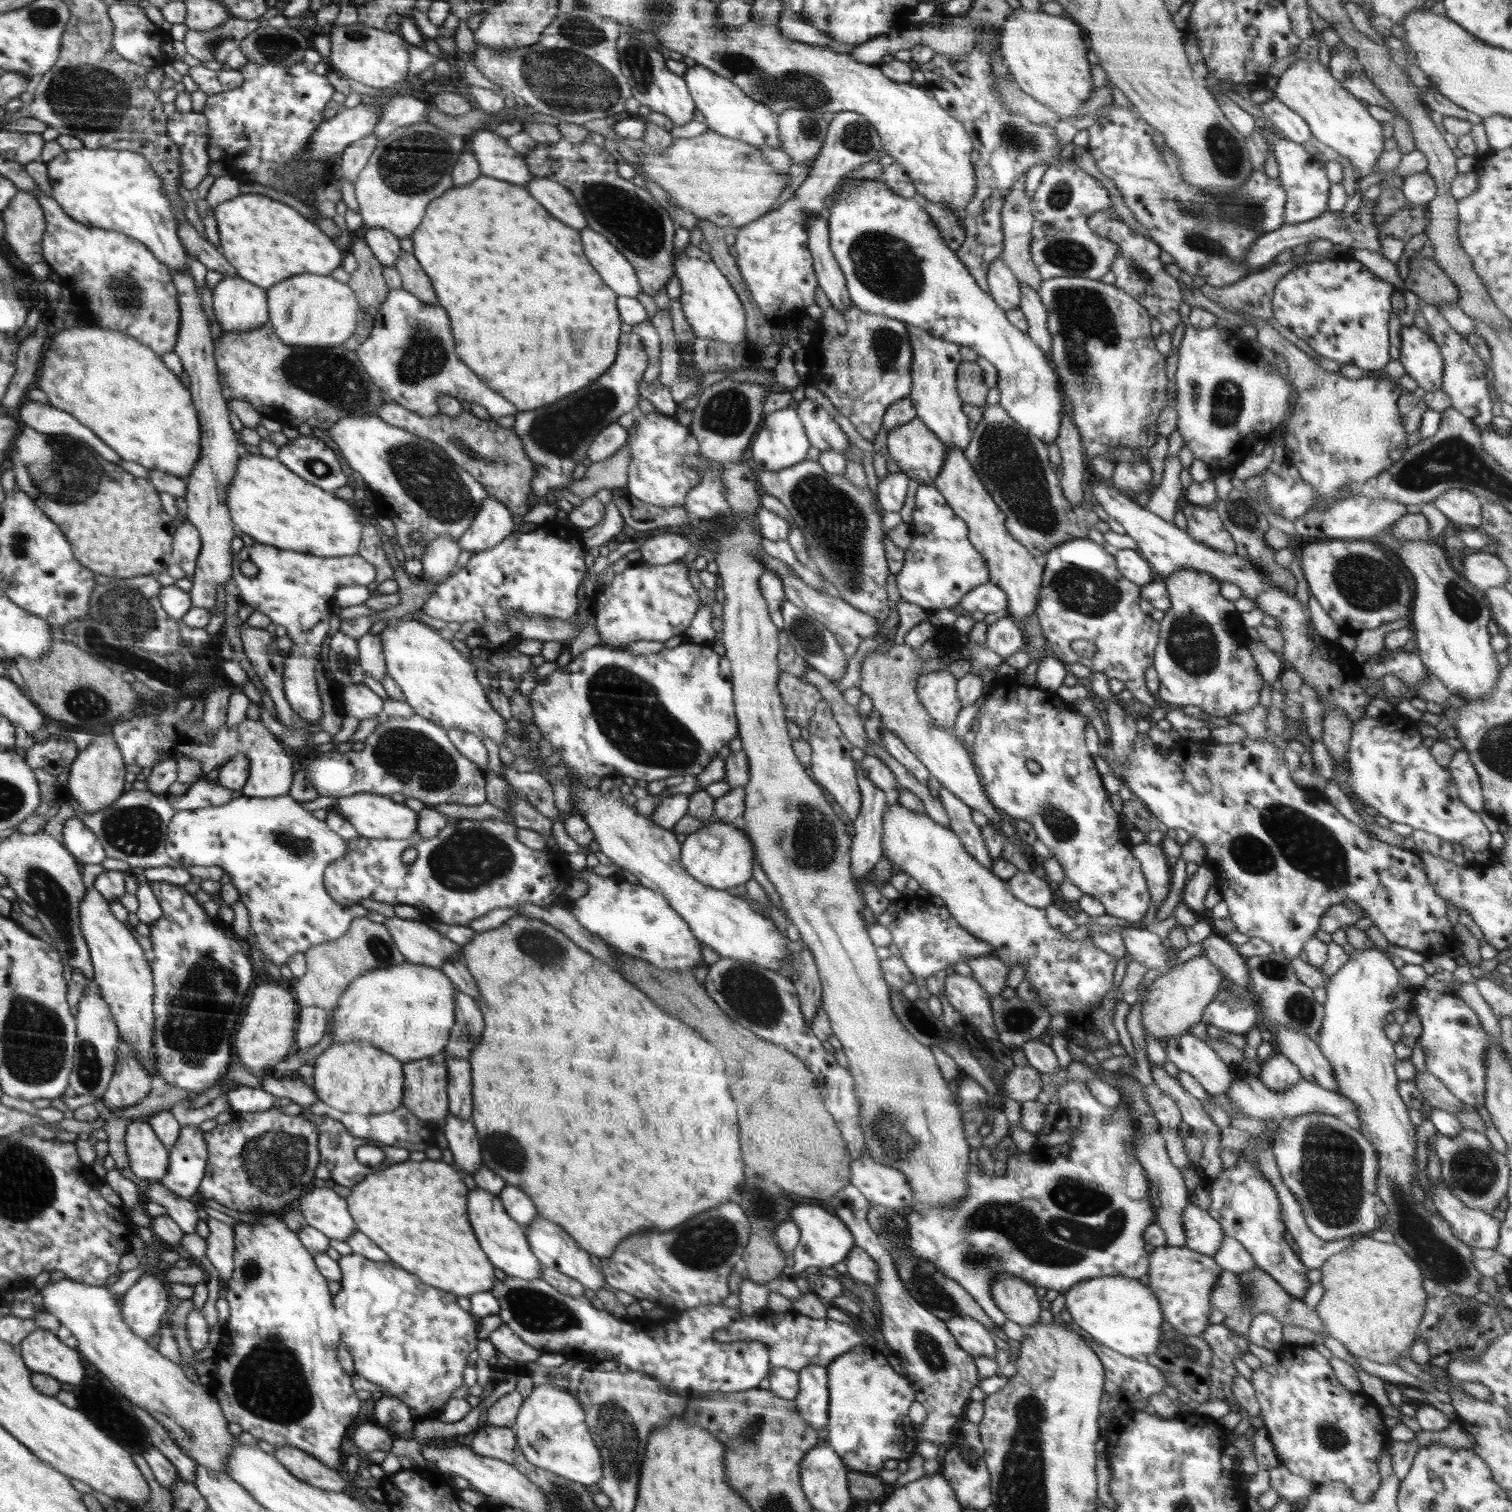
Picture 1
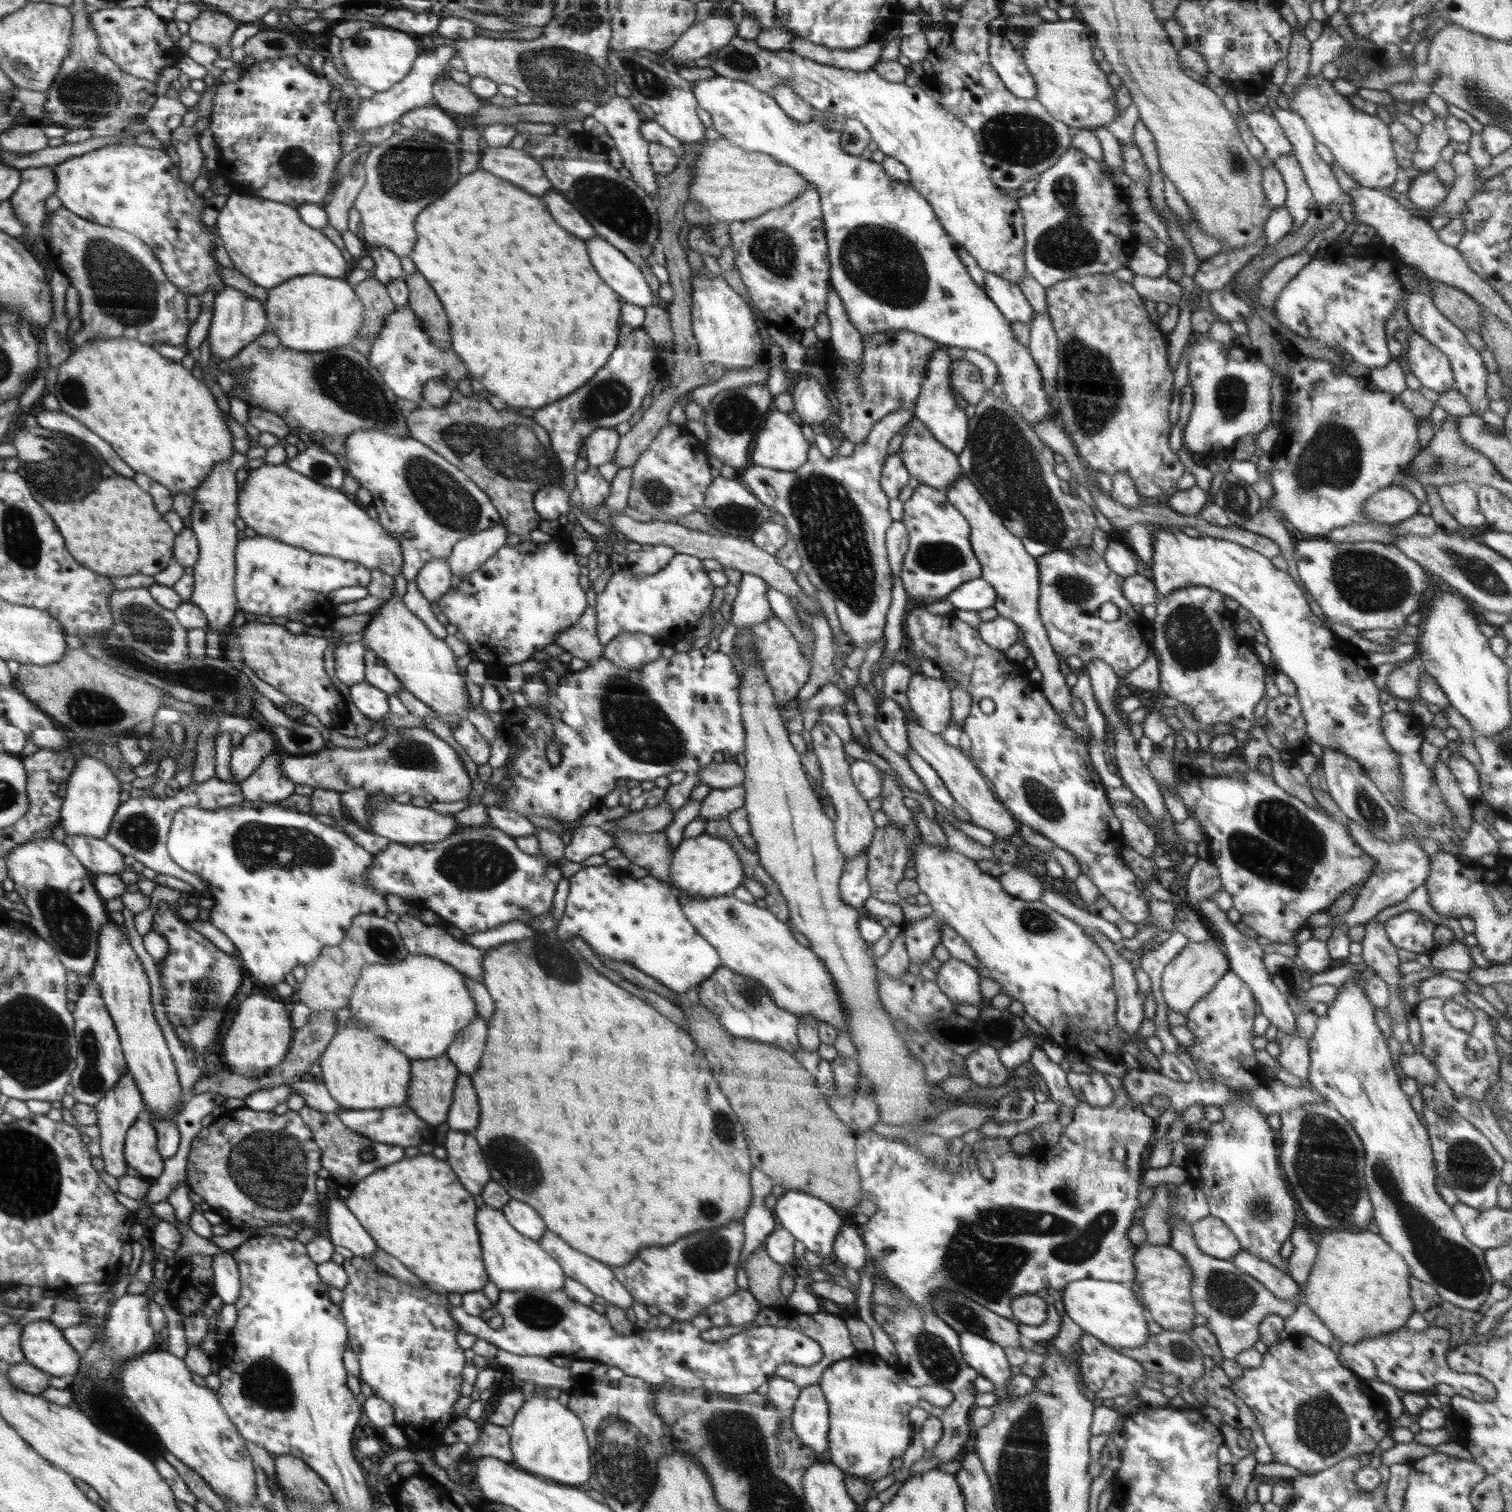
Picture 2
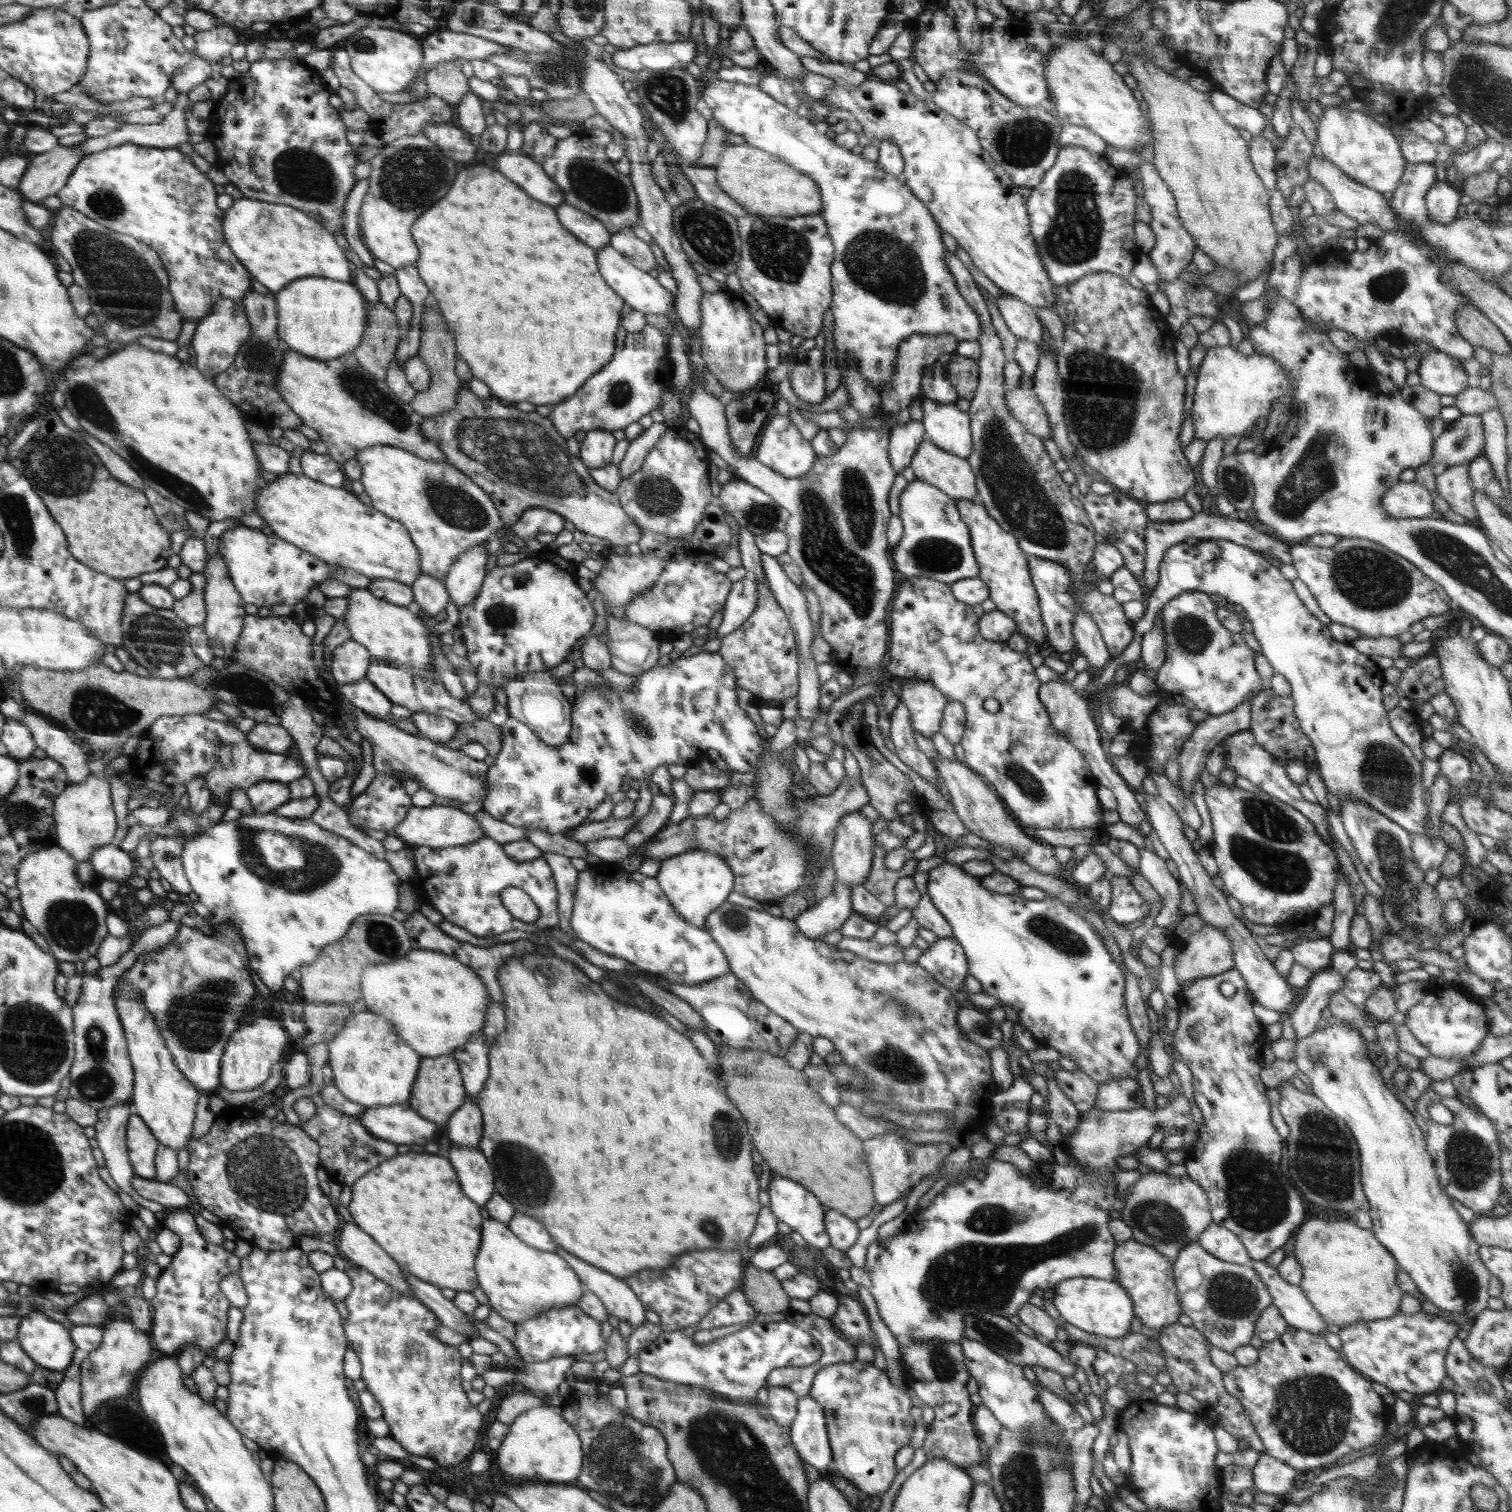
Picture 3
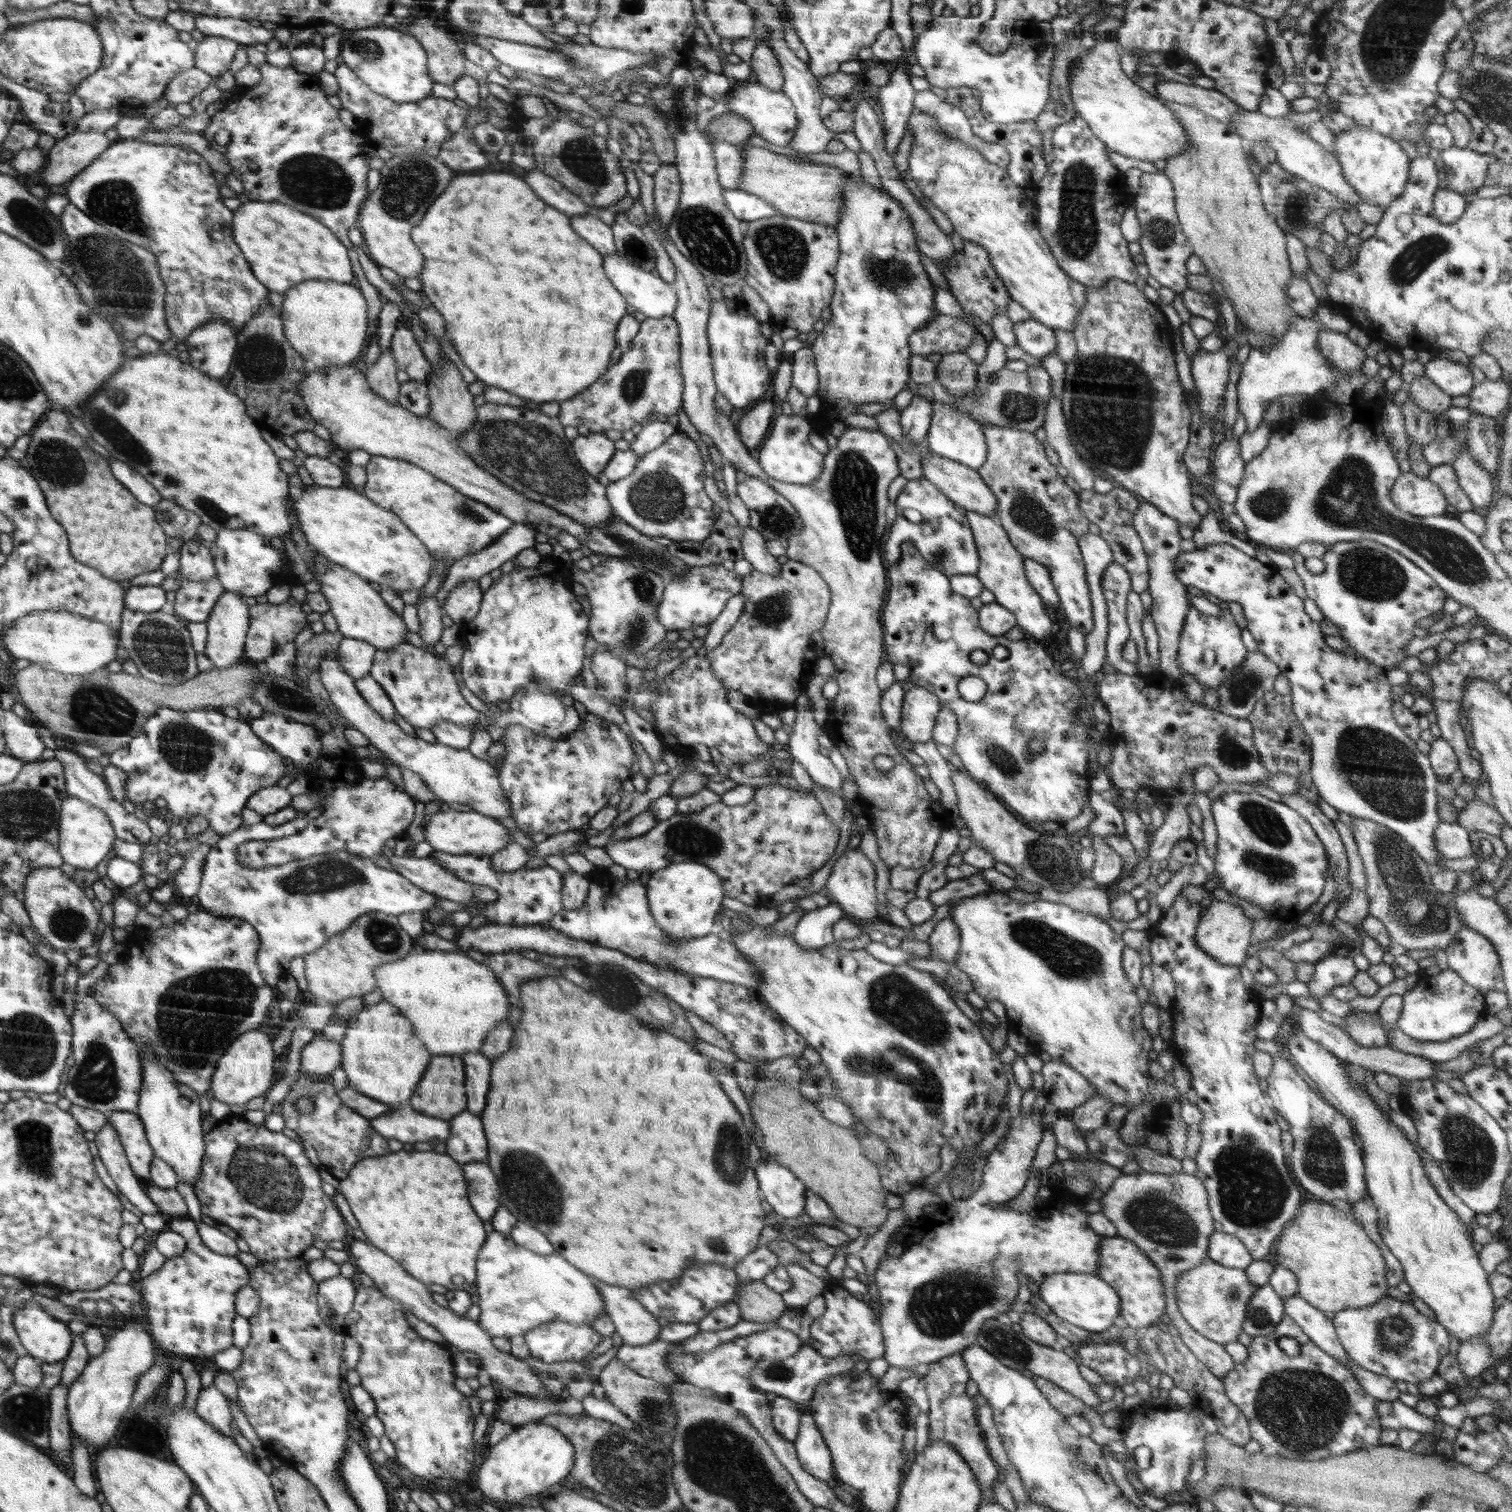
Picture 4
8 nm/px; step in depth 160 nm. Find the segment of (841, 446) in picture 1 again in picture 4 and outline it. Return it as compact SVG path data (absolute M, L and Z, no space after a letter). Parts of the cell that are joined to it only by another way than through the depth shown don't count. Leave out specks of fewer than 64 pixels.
M806 345L790 356L792 384L806 397L814 396L818 390L819 376L814 362L811 345Z

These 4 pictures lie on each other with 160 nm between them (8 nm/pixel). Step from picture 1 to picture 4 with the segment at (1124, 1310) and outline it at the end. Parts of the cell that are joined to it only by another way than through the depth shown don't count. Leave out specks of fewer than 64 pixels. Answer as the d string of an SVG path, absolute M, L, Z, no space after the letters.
M1063 1272L1051 1274L1035 1289L1054 1314L1086 1331L1100 1332L1105 1335L1106 1330L1113 1325L1114 1318L1120 1315L1121 1298L1119 1294L1112 1288L1112 1285L1092 1273Z

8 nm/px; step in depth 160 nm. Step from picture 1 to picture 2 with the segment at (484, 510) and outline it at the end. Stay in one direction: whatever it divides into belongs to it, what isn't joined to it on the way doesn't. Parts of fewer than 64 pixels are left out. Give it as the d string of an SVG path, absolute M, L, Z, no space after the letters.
M504 522L496 523L488 531L478 532L465 537L452 548L448 556L450 572L456 578L465 578L486 563L500 548L503 548L509 537Z

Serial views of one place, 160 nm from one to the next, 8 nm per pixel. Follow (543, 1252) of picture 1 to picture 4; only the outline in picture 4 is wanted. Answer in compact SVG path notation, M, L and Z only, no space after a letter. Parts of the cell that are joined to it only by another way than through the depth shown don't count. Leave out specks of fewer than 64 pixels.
M595 1280L595 1284L605 1300L608 1318L624 1345L642 1346L654 1343L659 1338L662 1327L657 1317L640 1304L634 1290L612 1286L601 1280Z

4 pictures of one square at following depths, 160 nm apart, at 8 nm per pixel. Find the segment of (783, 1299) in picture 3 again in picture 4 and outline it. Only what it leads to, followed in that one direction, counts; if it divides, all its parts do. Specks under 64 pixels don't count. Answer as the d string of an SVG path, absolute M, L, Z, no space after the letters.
M761 1280L741 1284L736 1303L742 1319L766 1322L769 1325L773 1325L787 1309L782 1295Z

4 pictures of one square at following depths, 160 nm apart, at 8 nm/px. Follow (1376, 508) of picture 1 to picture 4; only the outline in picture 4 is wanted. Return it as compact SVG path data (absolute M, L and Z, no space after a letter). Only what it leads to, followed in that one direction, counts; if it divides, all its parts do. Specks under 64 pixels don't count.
M1412 471L1401 473L1390 492L1390 498L1396 508L1416 517L1447 514L1448 502L1440 488L1427 478L1418 478Z

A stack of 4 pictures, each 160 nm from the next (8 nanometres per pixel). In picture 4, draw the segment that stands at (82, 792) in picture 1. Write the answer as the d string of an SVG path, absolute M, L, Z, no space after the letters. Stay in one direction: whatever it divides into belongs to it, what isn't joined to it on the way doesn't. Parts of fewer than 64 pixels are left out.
M70 794L61 806L60 852L63 853L63 862L80 870L94 869L110 852L110 846L115 842L114 838L117 838L114 831L114 826L102 808L96 808L86 800Z

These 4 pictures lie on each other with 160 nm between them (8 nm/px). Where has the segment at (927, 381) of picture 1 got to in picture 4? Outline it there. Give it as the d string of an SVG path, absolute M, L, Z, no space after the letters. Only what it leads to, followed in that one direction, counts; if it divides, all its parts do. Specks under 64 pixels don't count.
M936 402L936 404L931 405L933 415L926 440L931 452L965 464L974 470L979 469L984 464L988 454L988 447L981 424L950 404Z

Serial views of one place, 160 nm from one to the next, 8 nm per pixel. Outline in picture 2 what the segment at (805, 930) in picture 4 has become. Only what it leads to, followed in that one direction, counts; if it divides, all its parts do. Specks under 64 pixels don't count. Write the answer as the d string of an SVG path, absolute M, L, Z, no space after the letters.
M867 850L845 864L839 880L839 893L844 904L862 909L864 901L871 895L867 881L867 864Z

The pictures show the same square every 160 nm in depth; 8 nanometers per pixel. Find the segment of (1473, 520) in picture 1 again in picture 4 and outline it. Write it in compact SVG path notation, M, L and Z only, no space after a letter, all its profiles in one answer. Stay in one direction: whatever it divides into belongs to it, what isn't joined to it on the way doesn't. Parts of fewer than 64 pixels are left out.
M1439 464L1432 467L1432 470L1428 473L1427 480L1430 480L1430 482L1440 488L1440 492L1446 498L1446 502L1455 507L1459 513L1473 511L1472 502L1462 492L1455 468L1451 464Z

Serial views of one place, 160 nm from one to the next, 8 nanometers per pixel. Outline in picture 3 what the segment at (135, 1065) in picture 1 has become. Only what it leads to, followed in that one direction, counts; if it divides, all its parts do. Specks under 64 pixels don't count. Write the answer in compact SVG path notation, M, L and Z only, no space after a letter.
M128 1099L128 1103L122 1103L118 1105L118 1107L111 1107L106 1109L101 1109L98 1111L98 1122L93 1126L96 1130L95 1138L98 1142L98 1148L102 1150L104 1154L104 1158L106 1161L105 1167L108 1168L108 1172L110 1176L114 1179L114 1182L119 1186L119 1189L122 1192L126 1192L128 1196L132 1196L132 1200L137 1202L139 1206L143 1206L148 1210L155 1213L157 1216L165 1215L170 1208L168 1206L164 1206L158 1202L146 1200L146 1198L141 1197L134 1189L133 1189L133 1179L134 1173L132 1172L132 1165L130 1164L130 1152L129 1148L126 1148L127 1143L127 1124L130 1116L130 1104L132 1104L131 1099Z

